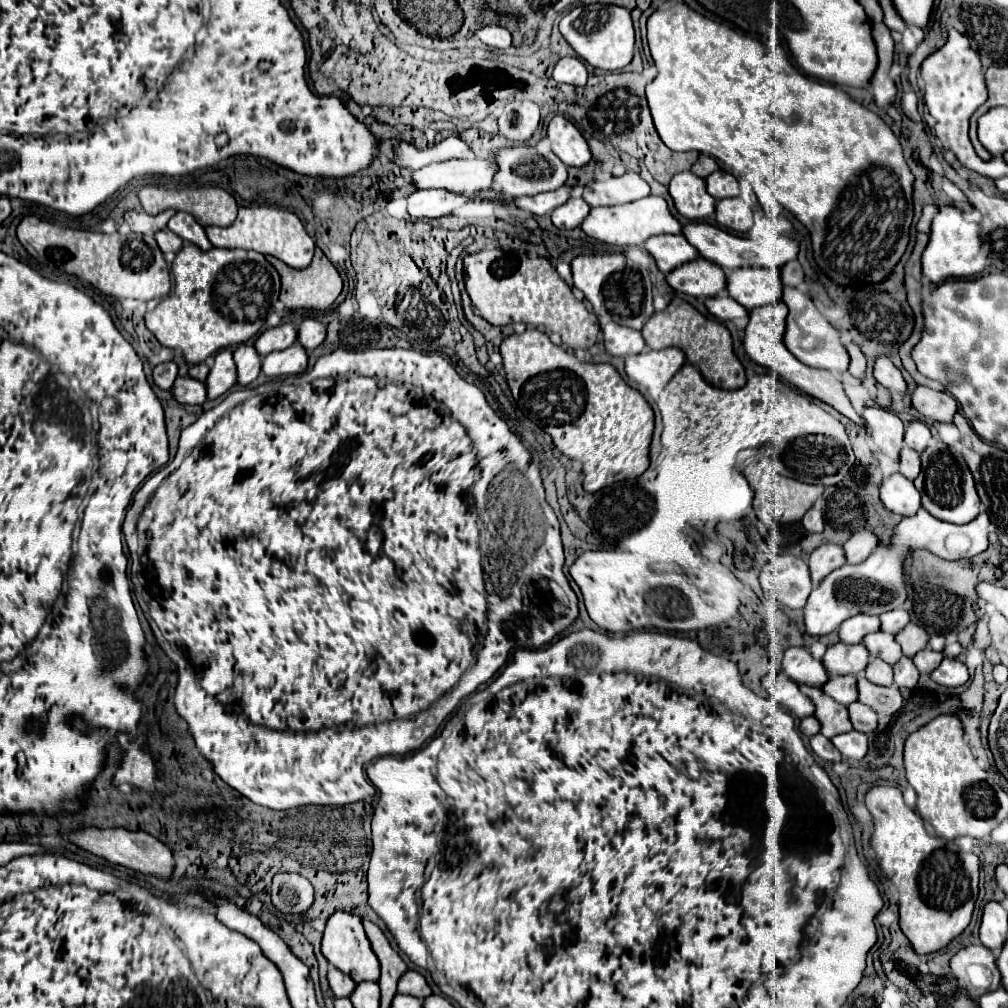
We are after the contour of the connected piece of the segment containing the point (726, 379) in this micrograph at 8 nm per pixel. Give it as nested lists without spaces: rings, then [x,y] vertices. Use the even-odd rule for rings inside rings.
[[[673,298],[669,302],[667,310],[655,312],[645,322],[645,326],[643,326],[643,338],[647,342],[647,348],[651,348],[651,350],[663,350],[663,348],[671,348],[671,346],[683,350],[685,356],[687,356],[687,360],[715,388],[737,390],[737,388],[743,388],[743,384],[747,384],[745,370],[743,370],[741,362],[737,360],[737,356],[733,354],[729,330],[721,322],[709,320],[703,314],[699,314],[693,306],[689,306],[681,298]]]

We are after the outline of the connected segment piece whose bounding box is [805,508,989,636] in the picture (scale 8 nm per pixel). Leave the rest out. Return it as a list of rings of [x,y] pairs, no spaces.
[[[919,508],[915,516],[903,518],[891,536],[889,546],[879,546],[865,562],[861,564],[845,564],[837,570],[833,570],[809,596],[807,606],[805,606],[805,624],[807,632],[811,636],[825,636],[839,626],[855,616],[855,614],[883,614],[889,610],[899,608],[907,596],[909,596],[909,586],[907,586],[907,574],[905,574],[905,560],[915,552],[915,550],[927,550],[933,552],[939,558],[945,560],[961,560],[961,558],[971,558],[987,550],[987,528],[989,528],[989,516],[981,512],[975,520],[969,524],[957,526],[951,522],[937,520],[931,516],[925,508]]]

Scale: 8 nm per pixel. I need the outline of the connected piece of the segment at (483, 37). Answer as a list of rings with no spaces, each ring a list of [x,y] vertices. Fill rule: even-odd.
[[[485,26],[477,32],[477,36],[483,44],[497,48],[497,50],[505,50],[511,46],[511,32],[501,26]]]

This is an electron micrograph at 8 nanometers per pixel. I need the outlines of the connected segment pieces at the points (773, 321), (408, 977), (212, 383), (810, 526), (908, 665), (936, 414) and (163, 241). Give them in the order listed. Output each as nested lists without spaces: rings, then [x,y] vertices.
[[[779,300],[779,304],[767,304],[767,306],[759,306],[749,310],[749,324],[745,328],[745,340],[743,340],[743,348],[745,352],[751,356],[751,360],[755,360],[761,366],[767,366],[771,370],[775,370],[781,378],[785,378],[787,382],[791,382],[793,386],[797,386],[799,390],[807,392],[809,396],[815,396],[823,402],[827,402],[829,406],[833,406],[835,410],[839,410],[843,416],[851,418],[857,424],[865,424],[865,420],[853,410],[849,398],[843,392],[843,386],[839,382],[839,378],[835,374],[831,374],[829,370],[819,370],[819,368],[811,368],[805,366],[803,362],[799,362],[783,344],[783,332],[785,332],[785,322],[787,322],[787,306]]]
[[[409,970],[401,980],[399,980],[399,994],[409,994],[415,996],[419,1000],[425,1000],[427,996],[431,996],[431,988],[427,984],[427,980],[423,978],[423,974]]]
[[[221,350],[215,356],[215,364],[207,376],[207,396],[209,400],[215,400],[229,392],[233,386],[237,386],[235,360],[231,356],[231,350]]]
[[[813,506],[805,518],[803,518],[803,526],[807,528],[807,532],[823,532],[823,514],[817,506]]]
[[[903,656],[895,666],[893,666],[893,672],[895,672],[895,684],[899,688],[915,688],[915,684],[919,682],[919,670],[915,668],[913,660]]]
[[[917,386],[913,390],[913,406],[935,422],[951,422],[957,412],[957,402],[951,394],[935,392],[927,386]]]
[[[171,230],[157,232],[155,234],[155,240],[157,240],[161,252],[179,252],[181,246],[183,246],[183,240],[177,234],[173,234]]]

